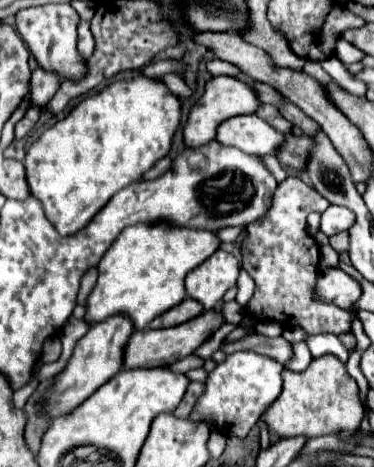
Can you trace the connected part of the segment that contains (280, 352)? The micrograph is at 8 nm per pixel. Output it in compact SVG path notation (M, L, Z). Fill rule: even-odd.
M250 334L242 340L222 344L224 354L232 354L232 352L238 352L238 350L250 350L250 352L274 358L280 364L284 364L292 358L292 348L282 336L280 338L268 338L268 336L260 336L260 334Z

